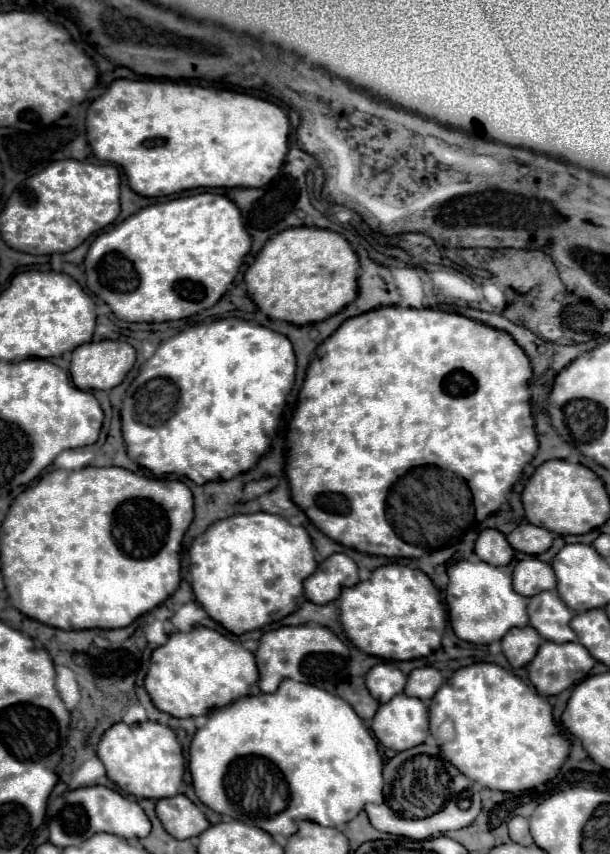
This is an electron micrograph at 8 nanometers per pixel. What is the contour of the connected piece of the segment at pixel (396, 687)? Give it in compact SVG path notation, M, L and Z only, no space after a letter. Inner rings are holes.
M378 663L366 673L366 687L370 695L380 703L386 703L394 695L402 693L404 685L406 675L392 663Z

